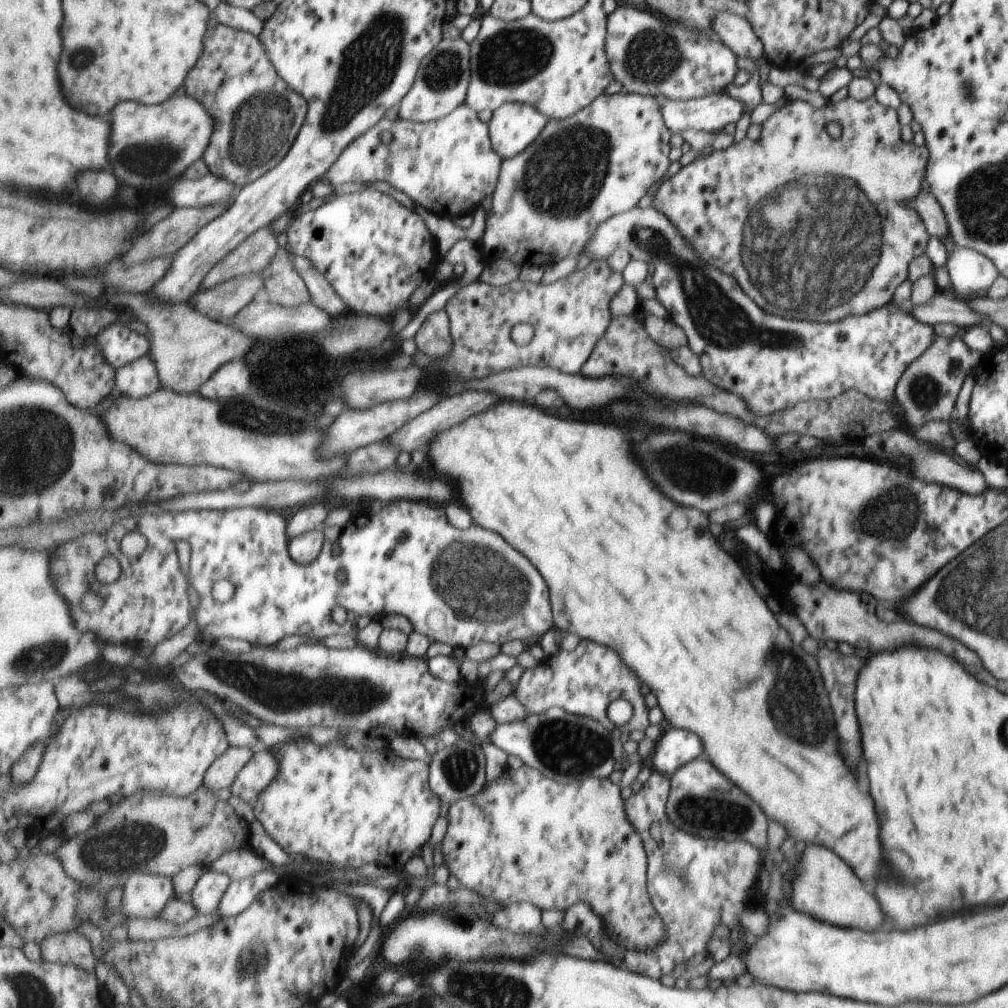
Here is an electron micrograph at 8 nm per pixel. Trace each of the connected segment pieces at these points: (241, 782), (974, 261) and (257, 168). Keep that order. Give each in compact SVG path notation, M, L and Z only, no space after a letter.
M263 747L238 775L231 790L246 803L255 806L259 796L279 775L279 770L280 763L273 750Z
M956 247L945 263L951 288L960 299L986 297L987 290L998 278L998 269L994 263L968 247Z
M222 23L206 32L204 54L190 70L184 87L186 96L196 97L204 103L217 120L216 134L203 156L204 160L212 173L229 180L238 190L256 182L282 164L293 150L309 116L309 100L278 72L263 40L253 32L238 30Z

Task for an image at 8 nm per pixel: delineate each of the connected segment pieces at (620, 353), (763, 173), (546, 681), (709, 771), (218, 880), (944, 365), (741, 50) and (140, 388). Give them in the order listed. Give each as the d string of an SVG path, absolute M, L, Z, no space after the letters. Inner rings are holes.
M637 315L612 318L609 328L599 341L589 362L582 369L582 373L592 378L605 377L608 374L624 374L640 382L644 390L648 388L646 396L654 395L652 392L658 392L660 398L678 398L682 402L686 399L690 399L691 402L694 400L694 404L702 404L722 414L730 414L734 418L740 418L746 424L756 424L756 414L748 410L743 398L715 387L702 377L691 377L672 360L670 350L661 347L650 338Z
M872 95L872 96L870 96L870 98L867 98L867 99L866 99L866 100L863 100L863 101L855 101L855 100L854 100L854 99L853 99L853 98L852 98L852 97L850 97L850 96L848 96L848 97L846 97L846 98L845 98L845 99L844 99L844 100L841 100L841 101L840 101L840 102L837 102L837 103L832 103L832 102L828 102L828 103L827 103L827 104L826 104L826 105L825 105L825 106L824 106L824 107L820 107L820 108L817 108L817 107L813 107L813 106L812 106L812 105L811 105L811 104L809 104L809 103L807 103L807 102L806 102L806 101L801 101L801 100L799 100L799 99L797 99L797 100L795 100L795 101L790 101L790 102L789 102L789 103L788 103L788 104L787 104L787 105L784 105L784 106L783 106L783 107L781 107L781 108L780 108L780 109L779 109L779 110L777 110L777 111L776 111L776 112L775 112L775 113L773 113L773 114L772 114L772 115L771 115L771 116L769 116L769 117L768 117L768 118L767 118L767 119L766 119L766 120L765 120L765 121L764 121L764 122L763 122L763 123L762 123L762 124L761 124L761 132L760 132L760 138L758 138L758 140L751 140L751 139L748 139L748 138L747 138L747 137L746 137L746 138L745 138L745 139L744 139L744 140L742 140L742 142L741 142L741 143L732 143L732 146L731 146L731 147L730 147L730 148L729 148L729 149L726 149L726 150L723 150L723 151L716 151L716 150L712 150L712 152L710 152L710 151L709 151L709 150L707 150L707 151L706 151L706 154L702 154L702 156L700 156L700 157L699 157L699 158L698 158L698 159L696 159L696 160L695 160L695 161L694 161L694 162L692 162L692 163L690 163L690 164L688 164L688 165L687 165L687 166L683 166L683 167L682 167L682 168L681 168L681 169L680 169L680 170L679 170L679 171L678 171L678 172L677 172L677 173L676 173L676 174L675 174L675 175L674 175L674 176L671 176L671 177L670 177L670 178L669 178L669 179L666 179L666 180L665 180L665 181L661 181L661 182L660 182L660 184L659 184L659 185L658 185L658 190L657 190L657 192L656 192L656 194L655 194L655 199L654 199L654 200L653 200L653 204L652 204L652 206L653 206L653 207L654 207L654 208L657 208L657 209L658 209L658 210L661 210L661 211L662 211L662 212L663 212L663 213L665 213L665 215L666 215L666 216L667 216L667 217L669 217L669 219L670 219L670 220L671 220L671 221L673 221L673 223L674 223L674 226L675 226L675 227L676 227L676 228L677 228L677 229L678 229L678 230L679 230L679 231L680 231L680 232L681 232L681 233L682 233L682 234L683 234L683 235L684 235L684 236L685 236L685 237L686 237L686 240L687 240L687 241L689 241L689 243L690 243L690 244L691 244L691 247L694 247L694 250L695 250L695 251L696 251L696 252L697 252L697 253L698 253L698 256L699 256L699 257L702 257L702 260L705 260L705 261L706 261L706 262L707 262L707 263L708 263L708 264L711 264L711 265L714 265L714 266L715 266L715 267L716 267L716 268L719 268L719 269L721 269L721 271L722 271L722 272L725 272L725 273L726 273L726 274L730 274L730 276L733 276L733 277L735 277L735 278L736 278L736 279L737 279L737 280L738 280L738 281L739 281L739 282L740 282L740 285L741 285L741 287L742 287L742 288L743 288L743 289L744 289L744 291L745 291L745 292L746 292L746 293L747 293L747 294L749 294L749 295L750 295L750 296L754 296L754 300L755 300L755 301L757 301L757 304L758 304L758 305L759 305L759 306L760 306L760 307L761 307L761 308L762 308L762 309L763 309L763 310L765 310L765 311L766 311L766 312L767 312L767 313L770 313L770 312L774 312L774 314L776 314L776 312L778 312L778 316L798 316L798 320L818 320L818 316L822 316L822 320L826 320L826 322L836 322L836 320L840 320L840 316L842 316L842 318L846 318L846 316L862 316L862 315L865 315L865 314L868 314L868 313L869 313L869 312L870 312L870 311L873 311L873 310L876 310L876 309L879 309L879 308L882 308L882 307L883 307L883 306L884 306L884 305L886 305L886 302L890 302L890 301L891 301L891 300L890 300L890 298L892 298L892 294L894 294L894 290L896 290L896 288L898 288L898 286L900 286L900 284L902 284L902 282L904 282L904 280L906 280L906 276L909 276L909 272L908 272L908 264L912 264L912 262L913 262L913 260L914 260L914 259L916 259L916 258L918 258L918 257L919 257L919 256L920 256L920 254L924 254L924 252L926 252L926 246L928 246L928 234L926 234L926 229L927 229L927 228L924 228L924 225L925 225L925 224L922 224L922 216L921 216L921 215L920 215L920 213L919 213L919 212L918 212L918 211L917 211L917 209L915 209L915 208L902 208L902 206L900 206L900 200L906 200L906 198L916 198L916 194L918 194L918 192L920 192L920 186L922 186L922 180L924 180L924 172L926 172L926 167L927 167L927 162L928 162L928 159L929 159L929 156L930 156L930 153L929 153L929 150L928 150L928 147L927 147L927 146L926 146L926 145L922 145L922 146L921 146L921 147L917 147L917 146L916 146L916 145L914 145L914 143L912 143L912 142L910 142L910 143L907 143L907 142L905 142L905 141L904 141L904 140L903 140L903 139L902 139L902 138L900 138L900 131L901 131L901 128L902 128L902 126L901 126L901 125L900 125L900 122L899 122L899 121L898 121L898 115L897 115L897 113L896 113L896 109L892 109L892 108L891 108L891 107L886 107L886 108L884 108L884 106L882 106L882 104L880 104L880 103L878 103L878 101L876 101L876 99L875 99L875 98L874 98L874 95ZM832 122L834 122L834 124L836 124L836 122L838 122L838 126L840 126L840 128L842 128L842 136L841 136L841 137L840 137L840 138L838 138L838 139L834 139L834 138L832 138L832 137L830 137L830 134L829 134L829 133L828 133L828 124L832 124ZM742 260L744 260L744 264L746 264L746 260L748 260L748 264L750 264L750 266L756 266L756 270L754 270L754 274L752 274L752 270L750 270L750 266L742 266Z
M584 640L584 644L580 644L580 648L576 648L574 652L562 652L558 656L546 658L536 668L528 669L517 688L518 698L532 714L542 714L553 708L562 707L568 712L598 720L611 732L630 733L632 730L648 728L648 708L640 692L640 686L640 678L620 660L620 656L614 650L592 640ZM618 698L628 700L634 708L632 720L621 727L614 726L606 718L608 704Z
M696 758L690 764L682 765L672 775L672 790L669 791L668 815L679 829L702 838L722 838L726 842L742 838L758 848L766 846L768 820L760 806L734 786L724 774L720 774L708 760ZM712 820L712 822L694 822Z
M208 870L196 885L192 895L192 902L197 906L199 914L212 914L218 911L233 881L229 874Z
M956 336L952 339L946 337L934 339L925 354L914 360L897 383L896 400L906 414L907 428L913 432L926 422L950 422L950 414L954 410L966 374L985 357L976 351L968 350L966 344L962 344L962 340L958 340Z
M720 13L713 20L713 31L738 57L760 59L765 54L764 42L748 18Z
M151 354L117 370L116 392L134 398L144 398L162 389L163 382Z

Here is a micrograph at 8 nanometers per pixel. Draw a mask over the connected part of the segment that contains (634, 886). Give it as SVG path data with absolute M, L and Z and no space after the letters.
M524 765L518 770L505 769L503 775L495 781L488 784L477 794L467 799L459 800L452 806L447 808L449 817L449 828L443 844L443 854L446 859L446 865L450 870L450 874L454 874L461 882L462 887L476 891L480 898L486 901L498 902L502 908L508 908L518 903L534 903L544 910L564 910L576 906L580 903L589 904L598 916L604 922L606 932L627 951L634 949L640 953L653 951L658 945L661 945L667 939L667 930L665 921L661 919L661 915L654 907L648 891L648 854L645 852L643 840L638 834L637 829L629 821L627 814L624 814L624 802L620 796L620 788L616 783L606 778L586 777L581 781L565 785L561 782L552 780L547 777L541 770L532 768L530 765Z

